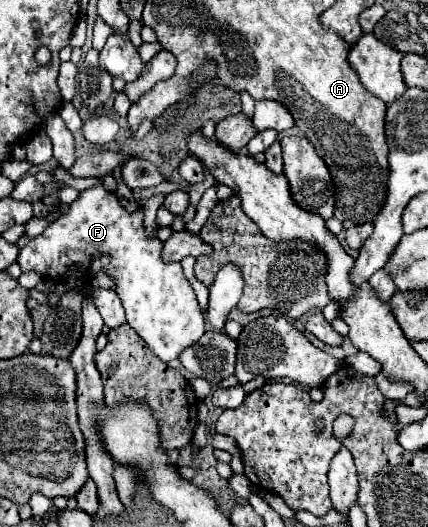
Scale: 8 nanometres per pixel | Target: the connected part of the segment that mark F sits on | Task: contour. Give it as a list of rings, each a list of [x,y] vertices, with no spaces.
[[[90,188],[80,192],[80,196],[66,208],[60,218],[54,220],[40,236],[32,238],[18,256],[18,264],[22,272],[36,272],[46,280],[52,282],[64,282],[68,280],[68,270],[70,266],[80,268],[80,278],[82,280],[92,280],[92,268],[96,264],[96,272],[106,270],[106,274],[114,280],[114,292],[122,300],[124,312],[126,312],[126,322],[136,330],[136,334],[150,346],[150,350],[162,360],[170,362],[174,360],[186,346],[194,344],[204,334],[204,312],[200,310],[196,302],[196,294],[190,288],[188,280],[184,278],[182,266],[174,262],[164,262],[162,260],[162,248],[164,242],[148,236],[144,228],[144,214],[142,210],[128,212],[118,196],[114,192],[108,192],[106,188]]]

